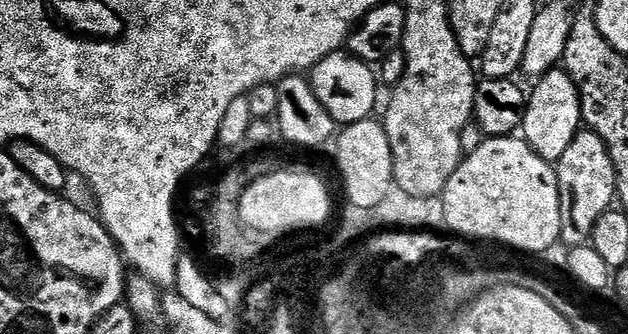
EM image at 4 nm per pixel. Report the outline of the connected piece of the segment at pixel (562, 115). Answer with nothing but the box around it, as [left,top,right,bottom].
[521,67,583,164]

